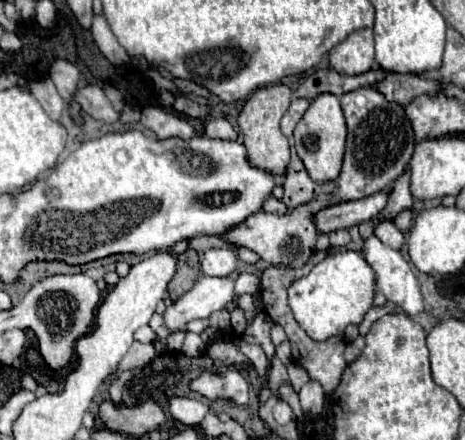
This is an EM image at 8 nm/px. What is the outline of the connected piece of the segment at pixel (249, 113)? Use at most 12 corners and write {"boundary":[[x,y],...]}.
{"boundary":[[258,88],[238,126],[252,166],[282,174],[290,146],[280,132],[292,90]]}

